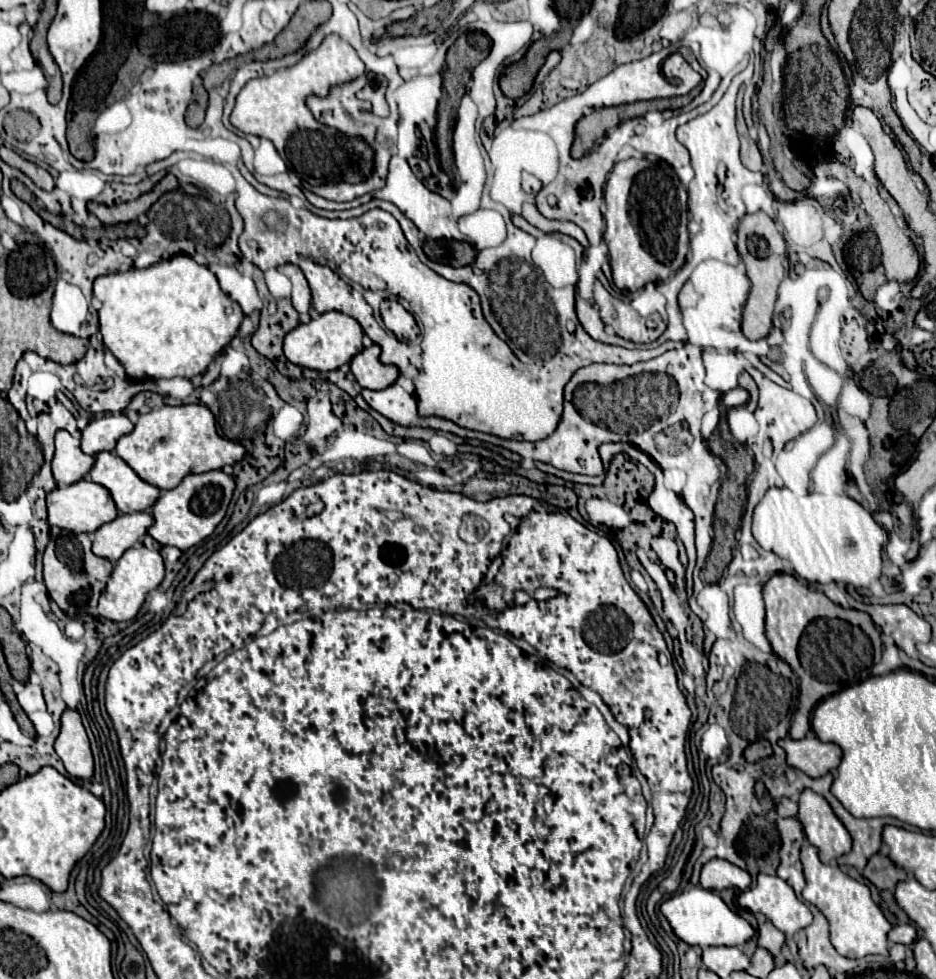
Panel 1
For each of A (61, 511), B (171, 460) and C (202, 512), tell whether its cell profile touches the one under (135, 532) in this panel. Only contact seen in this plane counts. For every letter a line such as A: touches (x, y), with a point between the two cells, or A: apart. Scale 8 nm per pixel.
A: touches (104, 523)
B: apart
C: touches (154, 520)

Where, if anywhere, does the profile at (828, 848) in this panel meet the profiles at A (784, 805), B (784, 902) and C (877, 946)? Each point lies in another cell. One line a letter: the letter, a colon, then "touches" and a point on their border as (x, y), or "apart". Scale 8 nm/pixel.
A: touches (797, 807)
B: apart
C: touches (817, 852)

